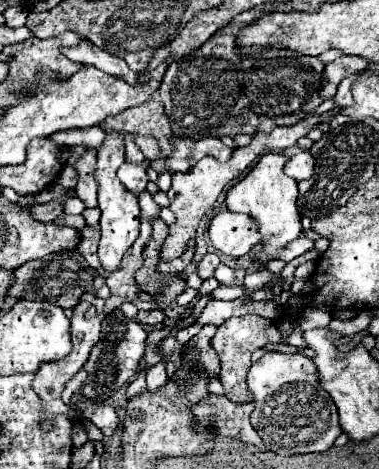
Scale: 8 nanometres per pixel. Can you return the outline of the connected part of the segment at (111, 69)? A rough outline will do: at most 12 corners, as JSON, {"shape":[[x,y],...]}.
{"shape":[[82,41],[62,51],[70,61],[92,65],[128,83],[140,75],[124,59]]}

